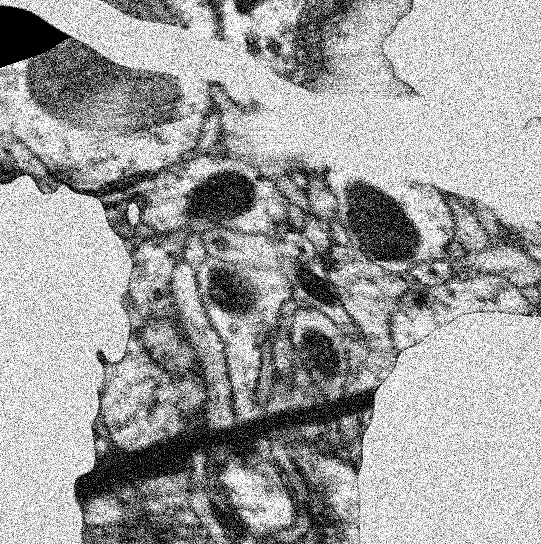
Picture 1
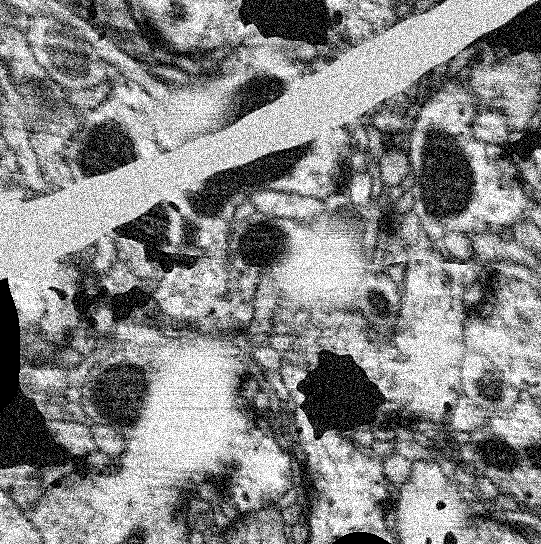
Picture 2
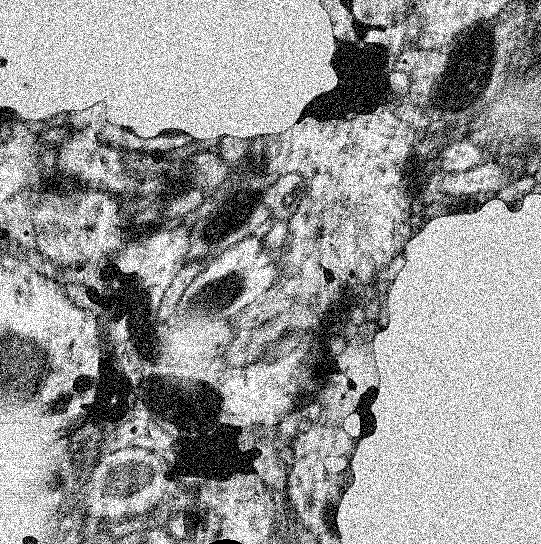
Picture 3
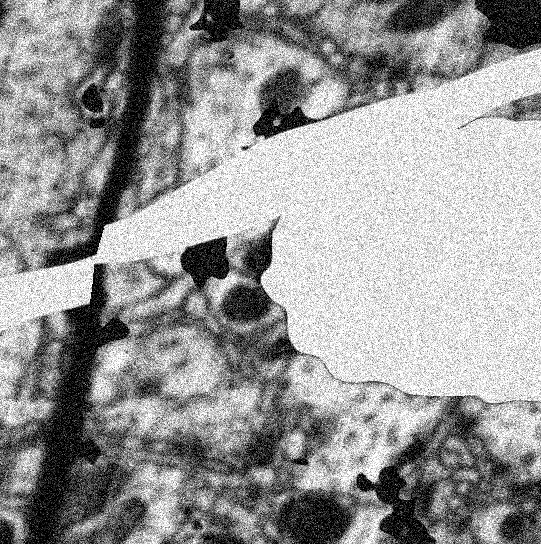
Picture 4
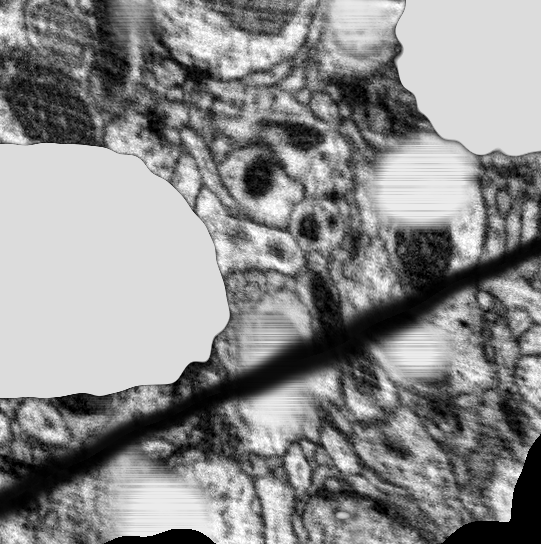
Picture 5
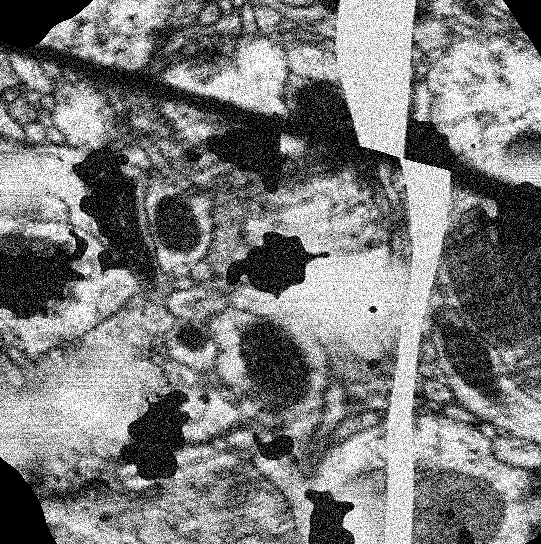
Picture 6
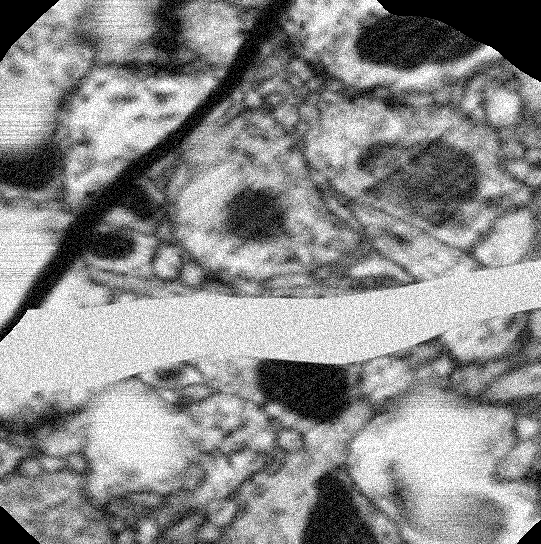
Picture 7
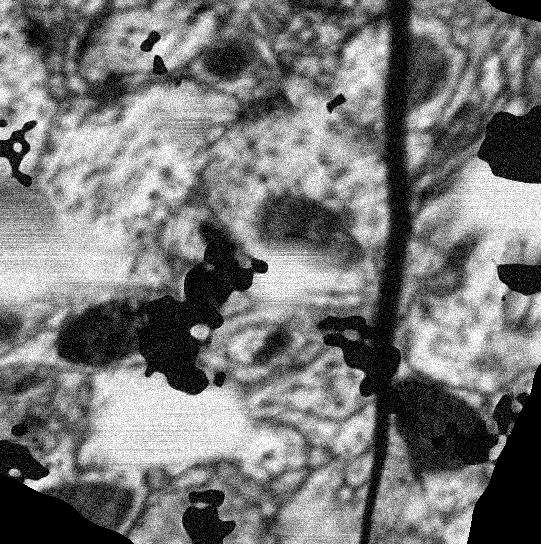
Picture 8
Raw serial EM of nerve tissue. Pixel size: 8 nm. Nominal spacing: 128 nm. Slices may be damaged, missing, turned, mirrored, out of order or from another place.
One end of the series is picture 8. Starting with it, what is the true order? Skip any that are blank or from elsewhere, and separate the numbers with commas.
8, 7, 4, 6, 5, 1, 2, 3

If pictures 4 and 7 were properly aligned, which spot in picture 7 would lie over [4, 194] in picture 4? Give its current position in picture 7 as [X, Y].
[321, 496]

